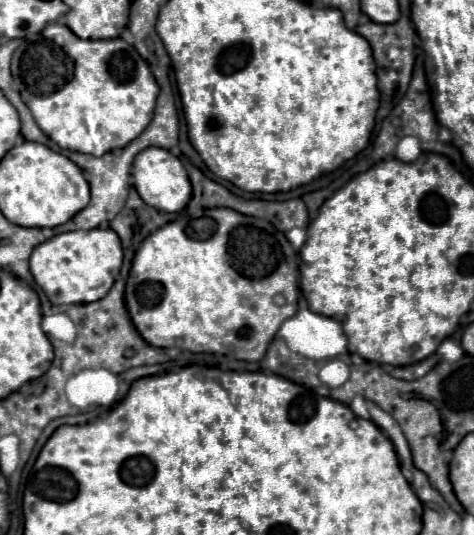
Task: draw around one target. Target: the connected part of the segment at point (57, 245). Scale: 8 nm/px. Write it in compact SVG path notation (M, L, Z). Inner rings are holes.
M94 228L58 234L34 248L30 270L36 284L46 292L52 304L96 302L108 294L122 266L122 244L114 230Z

